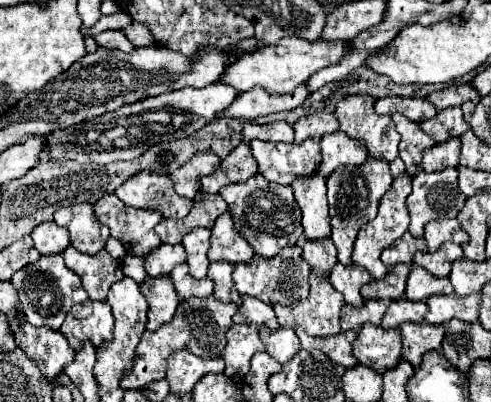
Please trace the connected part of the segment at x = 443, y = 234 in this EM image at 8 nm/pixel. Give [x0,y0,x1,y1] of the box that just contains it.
[425,219,469,253]

